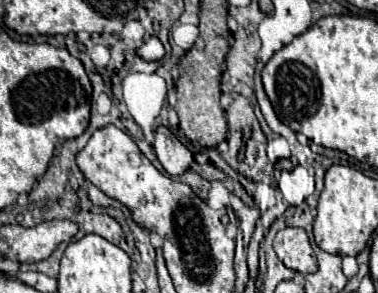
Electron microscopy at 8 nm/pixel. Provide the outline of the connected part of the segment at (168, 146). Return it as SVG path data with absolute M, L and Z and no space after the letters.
M167 126L155 128L153 150L161 166L171 174L179 176L193 164L193 154L177 140L177 136Z

